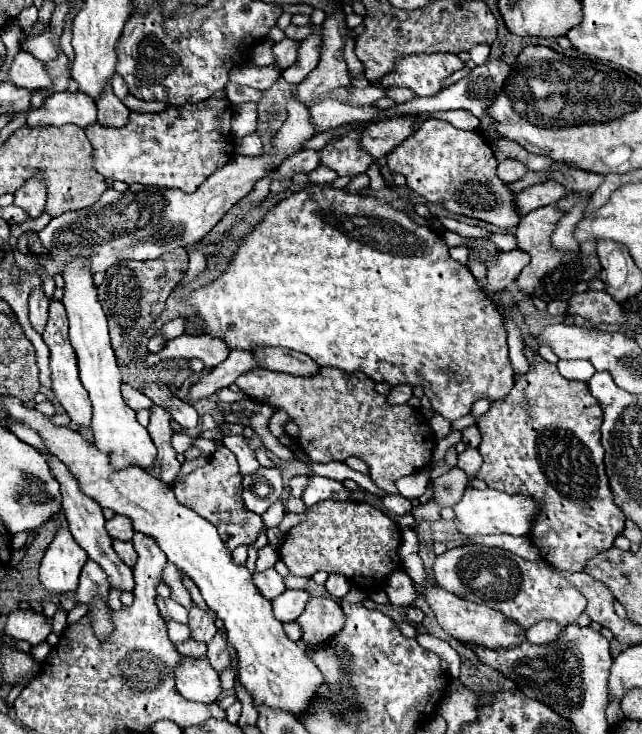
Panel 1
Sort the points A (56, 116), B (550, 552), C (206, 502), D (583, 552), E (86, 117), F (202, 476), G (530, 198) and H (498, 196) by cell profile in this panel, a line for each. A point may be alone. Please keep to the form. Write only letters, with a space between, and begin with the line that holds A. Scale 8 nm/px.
A E
B D
C F
G
H

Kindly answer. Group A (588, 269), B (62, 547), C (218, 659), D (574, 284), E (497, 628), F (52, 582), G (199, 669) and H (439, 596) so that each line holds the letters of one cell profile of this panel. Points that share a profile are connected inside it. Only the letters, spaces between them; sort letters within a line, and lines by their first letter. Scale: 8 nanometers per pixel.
A D
B F
C
E H
G

